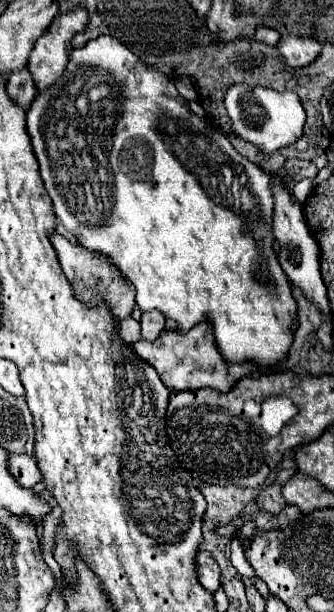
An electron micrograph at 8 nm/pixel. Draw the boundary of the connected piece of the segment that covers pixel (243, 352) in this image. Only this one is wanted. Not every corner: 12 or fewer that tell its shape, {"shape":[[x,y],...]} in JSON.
{"shape":[[113,36],[27,110],[55,216],[273,370],[273,176]]}

